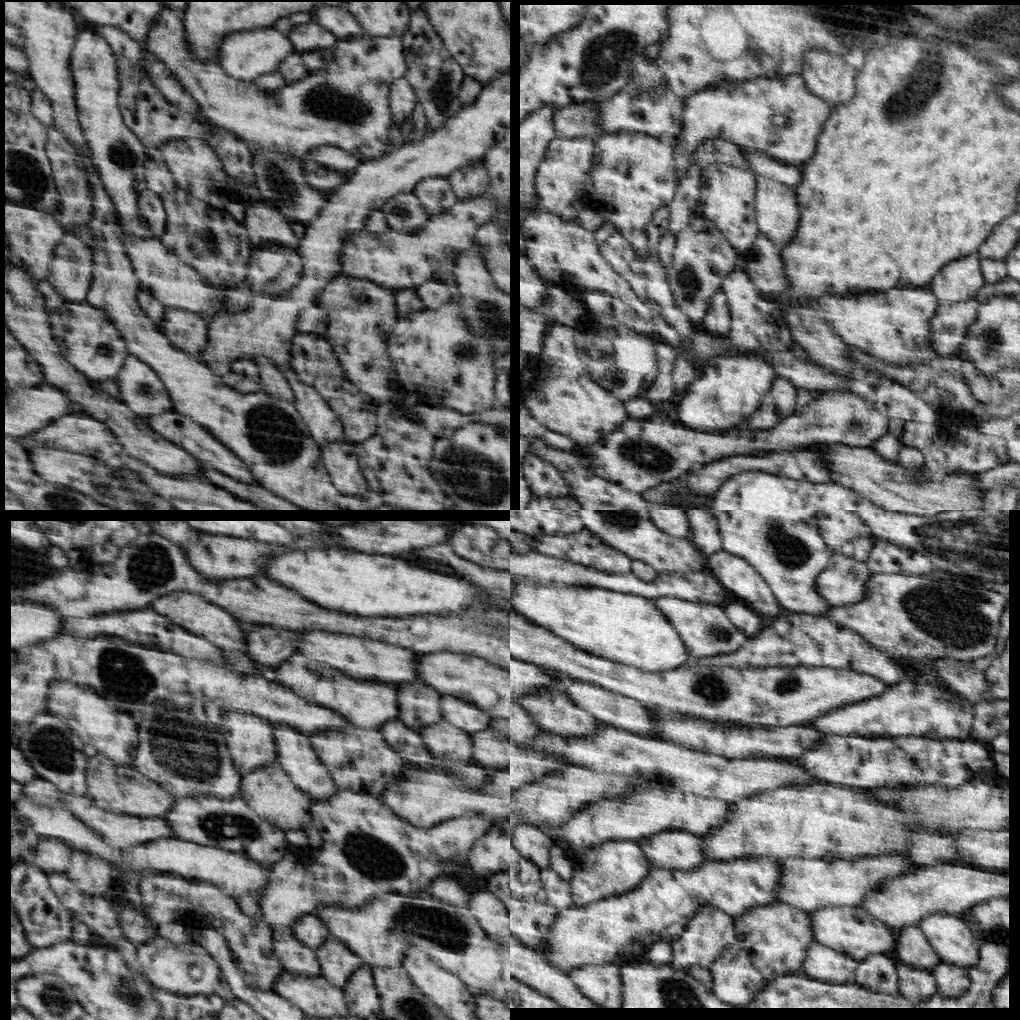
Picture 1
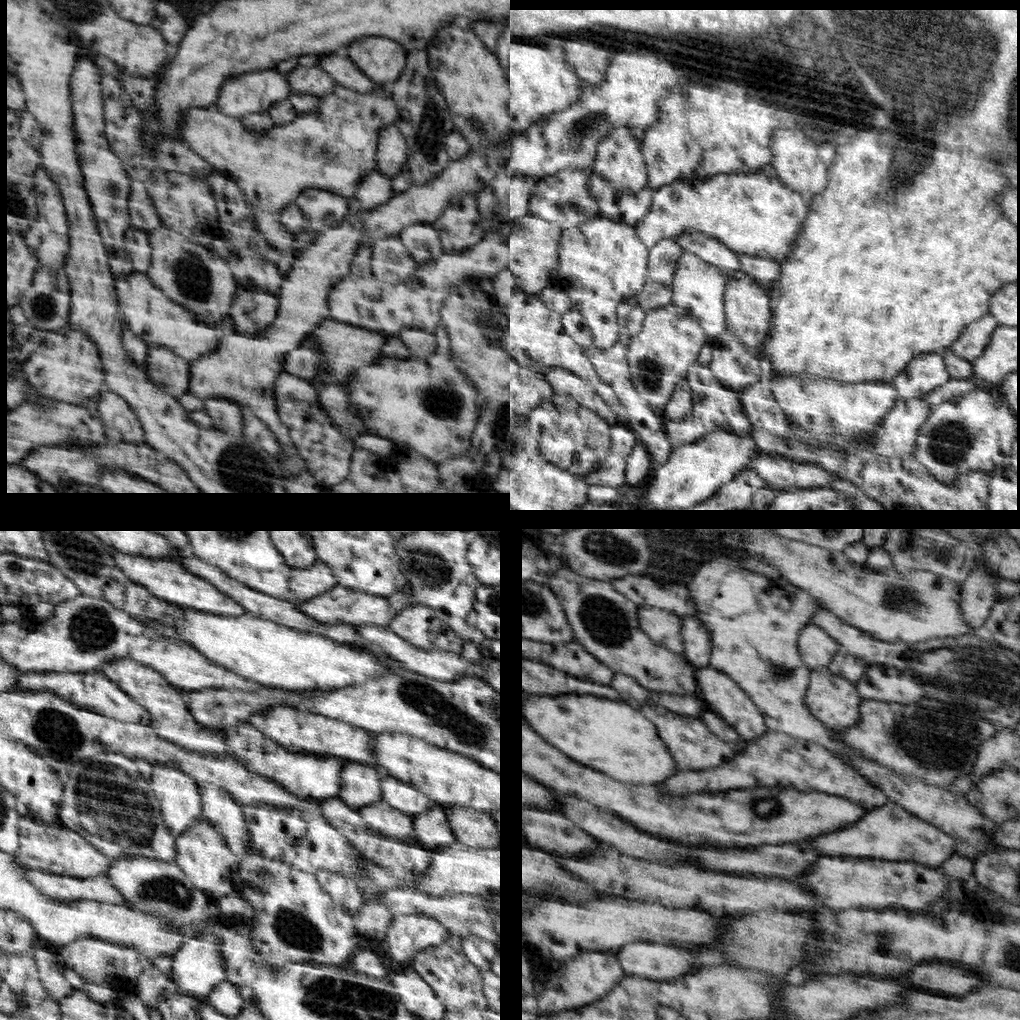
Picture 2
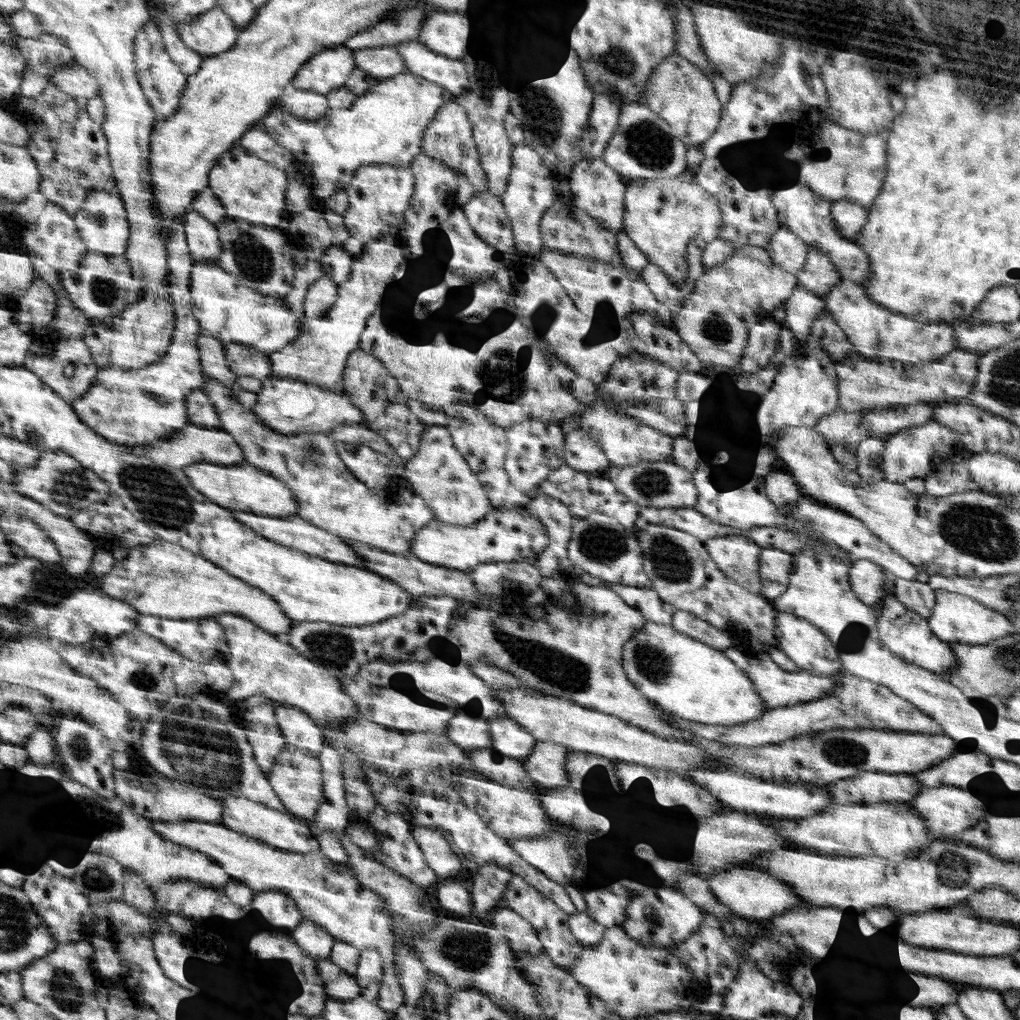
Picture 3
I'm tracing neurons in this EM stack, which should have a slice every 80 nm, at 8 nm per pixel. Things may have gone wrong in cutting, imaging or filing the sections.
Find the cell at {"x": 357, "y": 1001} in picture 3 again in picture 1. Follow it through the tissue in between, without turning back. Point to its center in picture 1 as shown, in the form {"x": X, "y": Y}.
{"x": 318, "y": 998}

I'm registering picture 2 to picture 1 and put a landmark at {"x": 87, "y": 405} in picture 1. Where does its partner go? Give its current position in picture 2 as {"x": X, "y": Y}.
{"x": 59, "y": 434}

